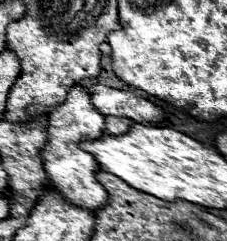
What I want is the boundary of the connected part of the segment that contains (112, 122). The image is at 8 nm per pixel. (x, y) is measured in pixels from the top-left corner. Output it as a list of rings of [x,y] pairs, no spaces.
[[[107,116],[107,118],[105,118],[105,124],[107,124],[107,128],[105,128],[107,134],[119,134],[119,132],[127,132],[127,130],[129,130],[131,120],[127,120],[127,118]]]

